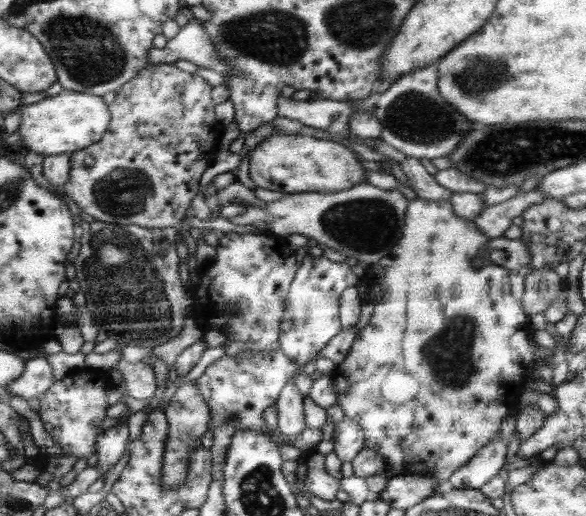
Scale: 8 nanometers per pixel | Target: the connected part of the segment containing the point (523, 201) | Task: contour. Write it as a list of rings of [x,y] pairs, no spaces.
[[[530,190],[502,204],[488,206],[474,219],[474,223],[491,239],[503,237],[504,232],[513,226],[512,218],[520,217],[525,211],[528,211],[528,208],[544,203],[546,200],[547,196],[540,190]]]

